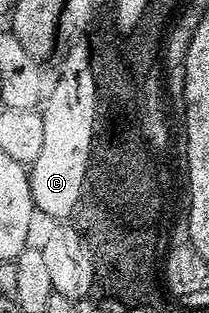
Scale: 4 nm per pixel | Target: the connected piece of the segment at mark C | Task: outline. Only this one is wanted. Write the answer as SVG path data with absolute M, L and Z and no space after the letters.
M79 43L70 45L72 47L61 64L57 81L54 84L52 81L51 91L44 97L40 109L43 146L39 149L39 158L35 158L28 169L33 207L40 215L41 212L45 216L69 216L72 212L74 215L87 187L91 163L89 155L93 152L93 139L95 142L93 92L99 87L99 76L92 54Z

